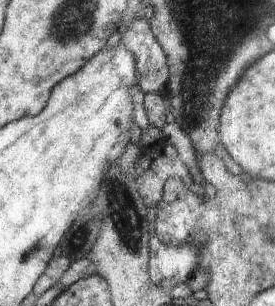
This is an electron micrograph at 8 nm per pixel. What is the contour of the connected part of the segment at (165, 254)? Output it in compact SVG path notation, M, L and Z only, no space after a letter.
M154 229L154 235L150 235L150 269L148 269L148 275L159 282L162 279L175 279L177 282L182 281L188 284L192 275L199 269L198 253L200 253L200 249L196 249L196 247L188 247L188 245L174 247L174 245L160 243L160 239L156 237L156 229Z

